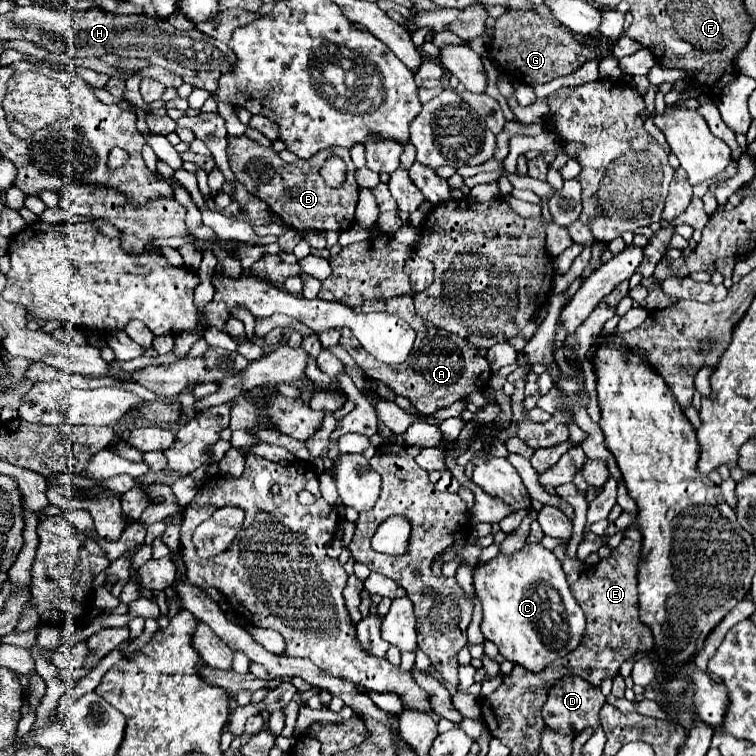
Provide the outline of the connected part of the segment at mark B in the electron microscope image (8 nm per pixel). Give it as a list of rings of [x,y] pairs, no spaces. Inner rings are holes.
[[[227,136],[227,156],[229,166],[237,180],[259,200],[263,200],[269,210],[279,216],[285,226],[307,232],[307,230],[347,230],[355,220],[355,206],[359,200],[359,186],[355,182],[355,166],[347,164],[347,180],[339,188],[331,188],[321,178],[321,152],[313,160],[297,160],[295,164],[285,164],[271,146],[259,146],[247,136]]]

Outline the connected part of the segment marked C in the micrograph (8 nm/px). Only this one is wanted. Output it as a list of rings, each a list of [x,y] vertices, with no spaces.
[[[529,544],[513,556],[499,554],[491,562],[475,568],[473,578],[477,596],[483,604],[481,632],[499,648],[499,654],[505,660],[523,666],[529,672],[541,672],[553,660],[567,656],[571,650],[579,646],[585,630],[585,614],[569,590],[561,562],[555,558],[551,550],[545,550],[541,544]]]

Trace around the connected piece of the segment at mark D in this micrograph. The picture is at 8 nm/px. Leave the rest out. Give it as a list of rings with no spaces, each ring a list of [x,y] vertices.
[[[569,676],[569,678],[561,678],[553,684],[553,688],[549,690],[549,698],[543,704],[543,720],[547,728],[553,728],[555,732],[561,734],[579,734],[585,728],[593,728],[593,736],[591,736],[591,750],[599,748],[605,744],[605,734],[601,732],[601,726],[597,726],[597,712],[601,710],[601,706],[605,704],[605,696],[599,688],[591,686],[589,682],[585,682],[579,676]]]

